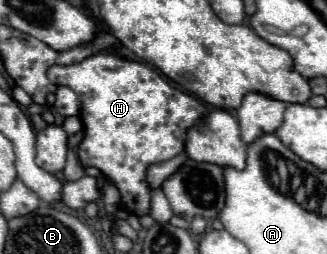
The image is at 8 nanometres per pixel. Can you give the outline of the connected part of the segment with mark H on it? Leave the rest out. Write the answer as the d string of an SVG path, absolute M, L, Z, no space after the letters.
M94 54L70 66L54 64L48 68L48 78L58 86L72 88L80 98L82 104L80 120L84 124L84 140L80 142L80 150L78 150L80 162L84 166L96 166L106 178L110 178L118 186L122 194L122 206L130 214L136 216L148 214L150 188L146 182L146 168L150 164L166 162L184 150L184 132L188 132L188 128L196 124L200 116L204 116L206 112L204 104L196 96L170 86L170 82L156 68L144 62L124 60L116 54Z

